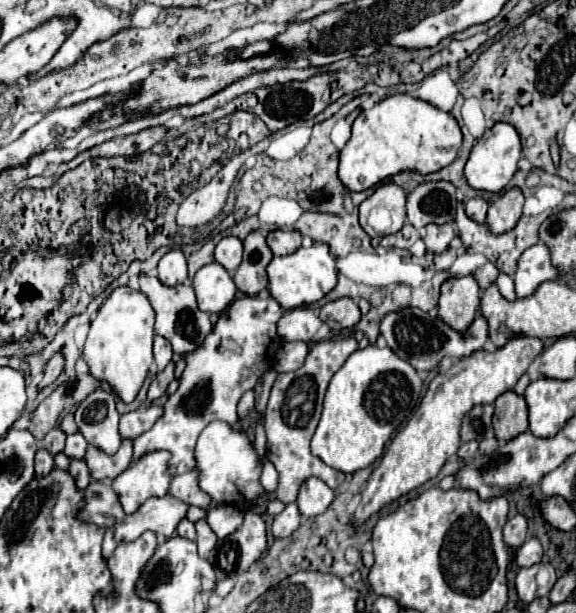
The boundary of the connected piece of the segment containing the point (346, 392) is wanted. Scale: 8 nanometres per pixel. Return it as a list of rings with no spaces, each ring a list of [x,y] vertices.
[[[370,344],[364,350],[352,352],[344,362],[344,366],[332,376],[328,384],[322,404],[322,418],[312,436],[312,454],[340,472],[356,472],[370,466],[376,458],[382,456],[384,446],[396,432],[396,428],[402,422],[406,422],[408,416],[414,412],[420,398],[420,390],[422,390],[422,380],[414,370],[414,366],[398,358],[390,348],[378,348]]]

